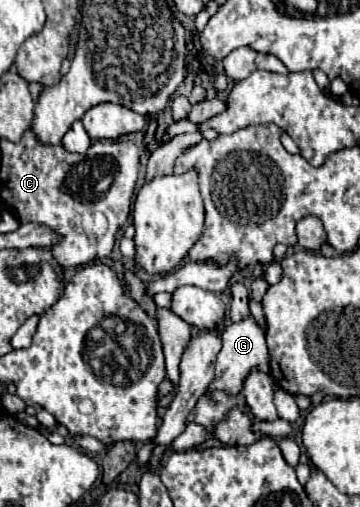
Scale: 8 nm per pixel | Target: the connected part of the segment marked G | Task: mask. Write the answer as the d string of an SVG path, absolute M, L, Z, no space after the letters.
M253 315L225 327L221 339L223 339L223 349L217 355L215 381L209 385L209 389L243 389L243 381L249 371L253 369L269 371L269 351L265 343L265 331L257 325L257 319Z

